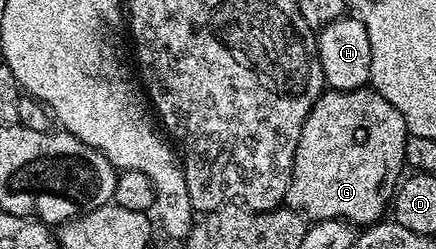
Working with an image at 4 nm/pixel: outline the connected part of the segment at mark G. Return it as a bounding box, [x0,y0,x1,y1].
[284,86,406,226]

